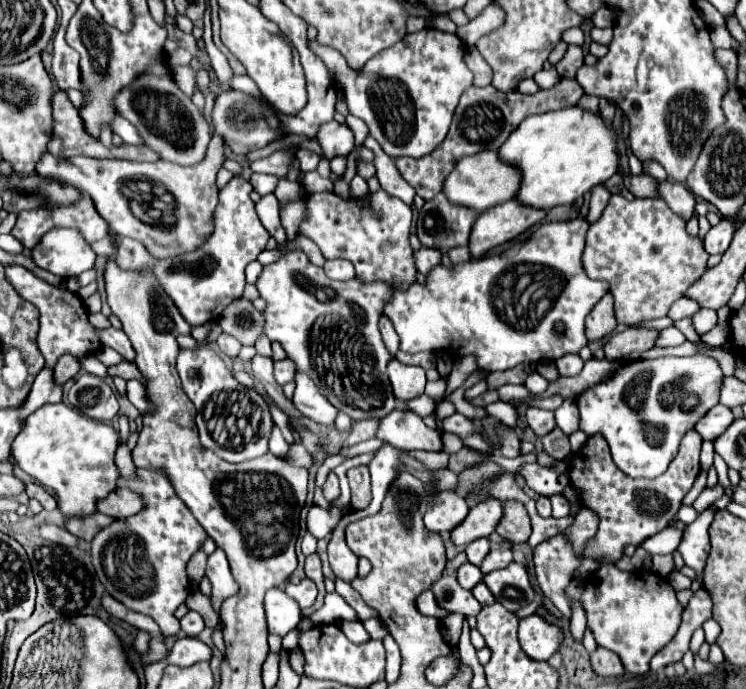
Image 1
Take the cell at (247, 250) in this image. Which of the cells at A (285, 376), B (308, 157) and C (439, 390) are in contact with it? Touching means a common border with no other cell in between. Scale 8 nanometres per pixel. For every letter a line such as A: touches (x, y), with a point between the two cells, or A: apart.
A: apart
B: apart
C: apart

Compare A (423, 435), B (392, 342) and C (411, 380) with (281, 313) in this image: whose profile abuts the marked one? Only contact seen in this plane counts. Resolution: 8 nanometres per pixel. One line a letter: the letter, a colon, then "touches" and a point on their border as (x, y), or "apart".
A: touches (388, 412)
B: touches (382, 338)
C: touches (390, 382)

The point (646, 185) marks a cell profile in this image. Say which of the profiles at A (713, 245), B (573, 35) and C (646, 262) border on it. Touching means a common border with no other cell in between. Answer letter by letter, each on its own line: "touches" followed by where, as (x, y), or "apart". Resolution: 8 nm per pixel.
A: apart
B: apart
C: touches (647, 196)

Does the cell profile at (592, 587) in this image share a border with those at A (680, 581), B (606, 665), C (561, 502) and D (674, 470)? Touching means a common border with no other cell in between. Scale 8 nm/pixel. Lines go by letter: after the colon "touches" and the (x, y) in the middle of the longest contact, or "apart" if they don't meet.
A: touches (671, 584)
B: touches (616, 653)
C: apart
D: touches (607, 564)

